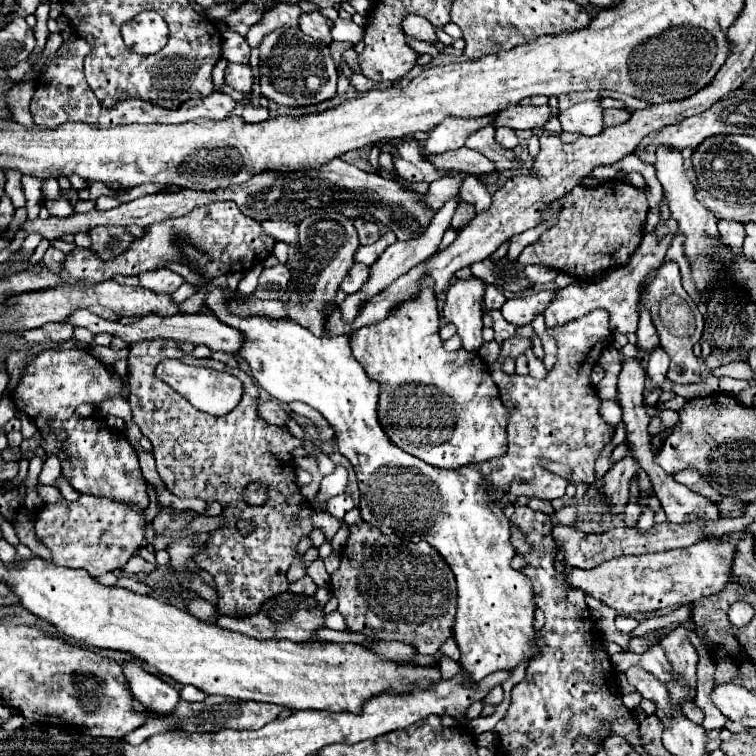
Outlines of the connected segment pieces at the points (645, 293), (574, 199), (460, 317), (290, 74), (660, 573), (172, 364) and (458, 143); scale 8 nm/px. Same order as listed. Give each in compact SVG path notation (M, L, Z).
M664 261L650 283L646 283L640 291L638 309L648 309L652 315L652 323L660 337L660 347L668 353L670 365L668 379L672 383L698 383L700 381L700 363L692 353L694 343L698 343L704 327L702 313L698 311L698 305L690 299L690 295L684 291L680 281L680 269L674 261Z
M606 181L606 183L598 183L594 187L586 187L586 185L576 185L570 193L562 195L560 199L552 201L550 207L546 207L542 211L542 219L540 223L550 221L552 217L558 217L542 235L536 243L524 247L524 251L520 253L520 261L522 265L528 263L538 263L544 265L552 271L560 271L566 273L578 281L586 281L586 279L594 279L610 269L622 267L630 255L638 249L642 235L644 235L644 221L648 215L648 199L646 199L646 187L634 187L626 181Z
M456 281L446 291L444 319L456 325L458 337L466 351L478 351L482 345L482 309L480 299L484 297L484 281Z
M280 27L262 39L260 51L260 93L278 105L310 105L336 95L338 69L334 65L330 47L314 41L314 37L300 29Z
M700 541L692 547L662 551L654 555L636 555L636 557L618 557L606 561L594 569L572 569L566 581L572 587L578 587L606 605L620 611L654 611L672 605L686 605L714 595L730 583L732 573L732 555L736 545L730 541Z
M180 359L160 361L156 365L154 375L156 375L156 379L168 383L172 389L182 393L186 399L190 399L200 411L210 413L210 415L224 415L224 413L232 411L232 407L236 407L240 403L240 397L242 397L242 383L234 375L214 371L208 367L194 367L194 365L182 363Z
M480 117L480 119L446 119L444 123L440 123L440 127L434 127L428 133L428 139L422 143L422 153L424 155L438 155L450 149L460 149L466 141L466 137L492 123L494 119L488 117Z

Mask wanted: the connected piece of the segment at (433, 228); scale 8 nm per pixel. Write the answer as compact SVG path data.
M456 197L448 199L448 201L444 203L444 207L440 207L440 209L434 213L434 217L430 219L430 223L428 223L428 227L426 227L426 231L424 231L422 235L418 235L416 239L408 239L408 241L396 241L396 243L392 243L392 245L386 247L386 251L382 253L382 257L370 267L370 269L372 269L372 275L370 275L370 279L366 281L366 285L364 285L358 293L348 295L348 297L340 303L340 307L342 307L342 315L344 315L344 321L354 321L360 303L368 301L372 295L376 295L378 291L382 291L384 287L388 287L396 277L404 275L404 273L410 271L414 265L422 263L422 261L428 259L432 253L438 251L440 241L442 241L442 235L444 235L444 231L450 227L450 221L452 221L452 215L454 215L456 207L458 207L458 199L456 199Z

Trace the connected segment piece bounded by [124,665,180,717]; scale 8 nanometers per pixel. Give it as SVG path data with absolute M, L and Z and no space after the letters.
M126 665L124 675L128 679L132 695L148 711L164 717L176 709L176 705L180 701L180 693L172 685L168 685L166 681L144 671L140 665Z

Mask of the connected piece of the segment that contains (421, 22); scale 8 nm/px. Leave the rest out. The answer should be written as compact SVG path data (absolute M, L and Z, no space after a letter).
M406 13L404 19L402 19L402 29L404 29L406 35L410 35L410 37L414 37L414 39L428 41L428 43L434 43L434 41L436 41L436 33L434 33L432 23L426 21L426 19L420 17L420 15Z

